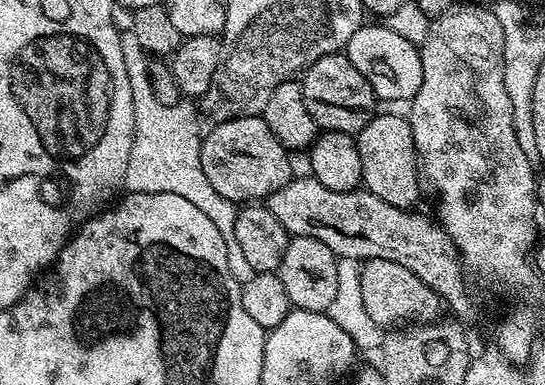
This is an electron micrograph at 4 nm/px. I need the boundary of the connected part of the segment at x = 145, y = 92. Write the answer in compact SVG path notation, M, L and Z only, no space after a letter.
M128 28L121 29L120 50L125 53L124 66L129 74L129 84L134 88L133 96L135 98L135 116L133 128L132 149L129 152L128 166L125 168L125 180L123 185L129 193L136 194L155 194L156 192L166 192L166 186L162 182L198 182L198 170L203 168L200 161L200 148L202 134L198 128L200 126L200 112L195 101L184 98L178 104L162 104L161 100L155 96L149 86L148 74L144 68L148 56L136 37L136 32Z

